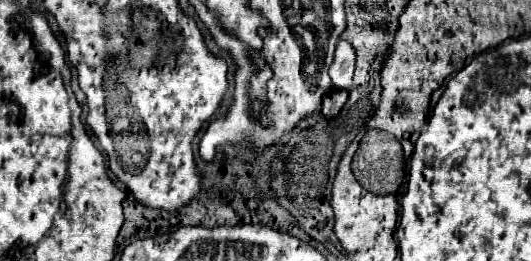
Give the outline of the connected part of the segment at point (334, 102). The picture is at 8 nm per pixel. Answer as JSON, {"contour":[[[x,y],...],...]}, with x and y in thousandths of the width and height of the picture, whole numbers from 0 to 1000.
{"contour":[[[631,345],[627,360],[620,360],[620,375],[612,375],[605,437],[612,452],[635,452],[650,391],[653,391],[653,352],[650,345]]]}

